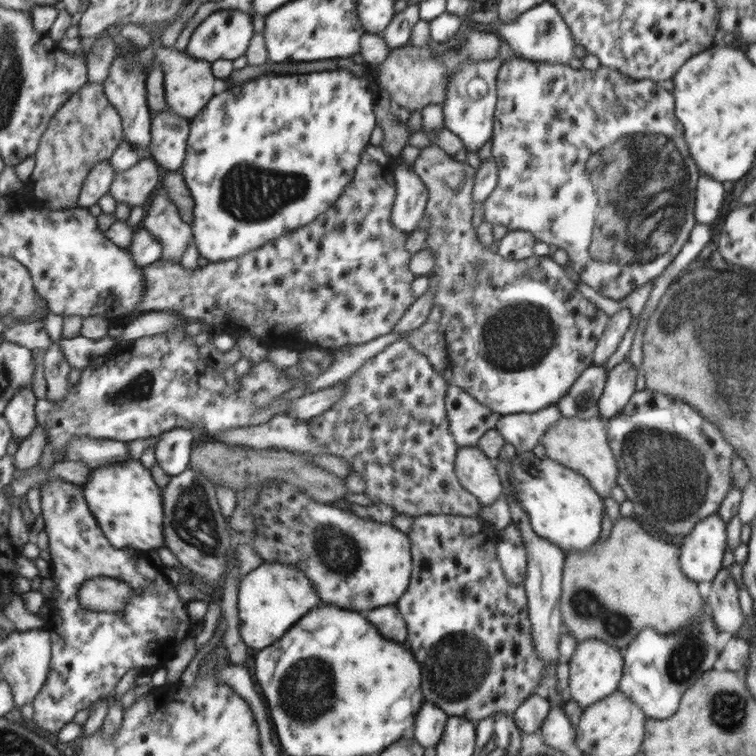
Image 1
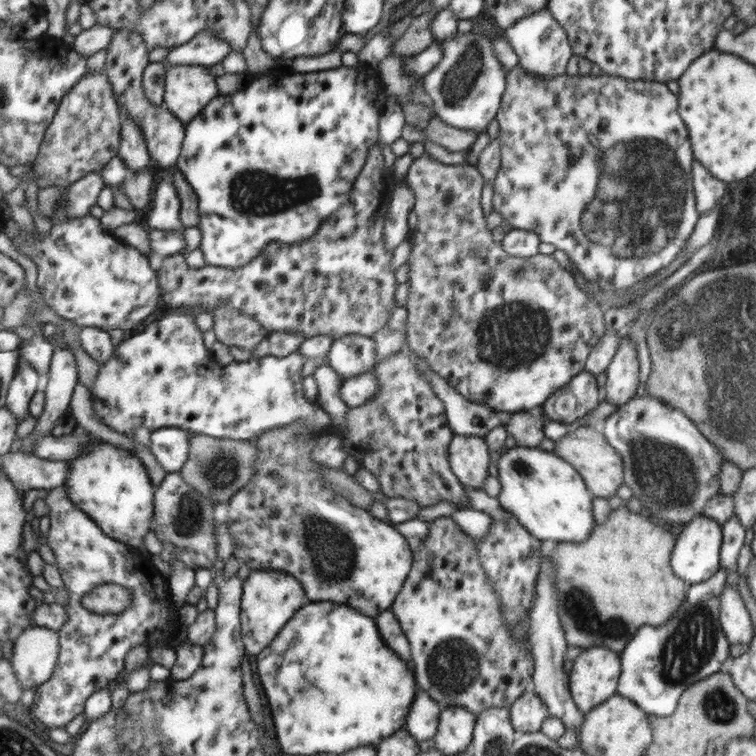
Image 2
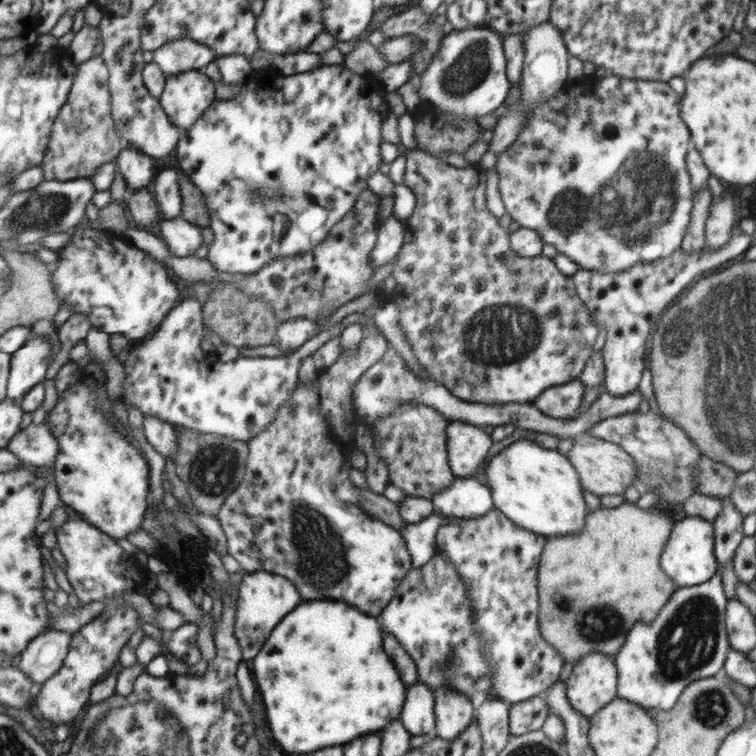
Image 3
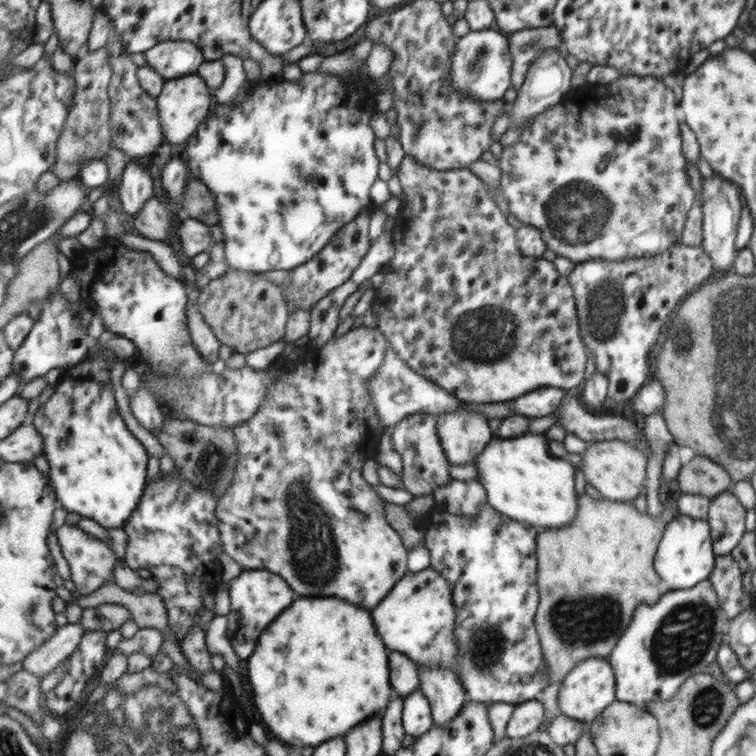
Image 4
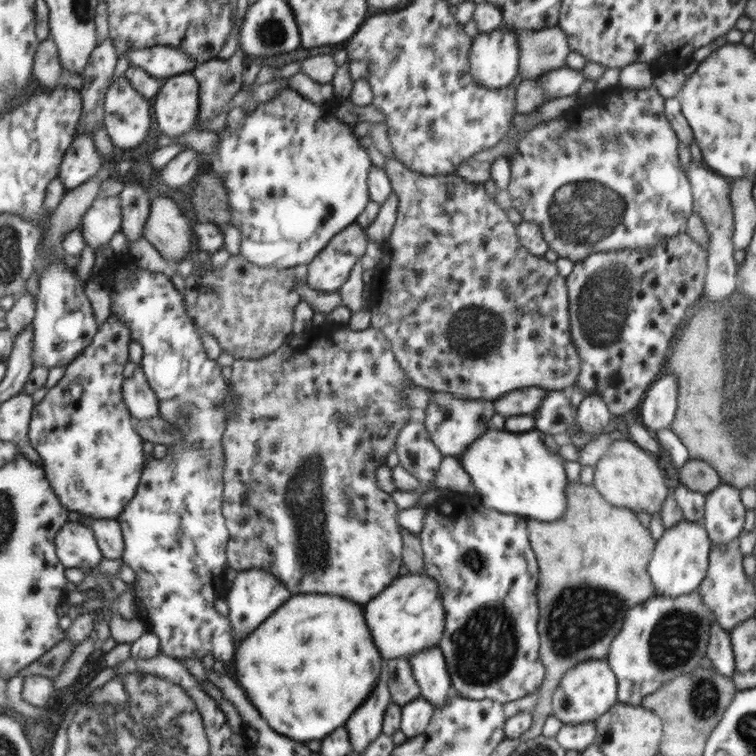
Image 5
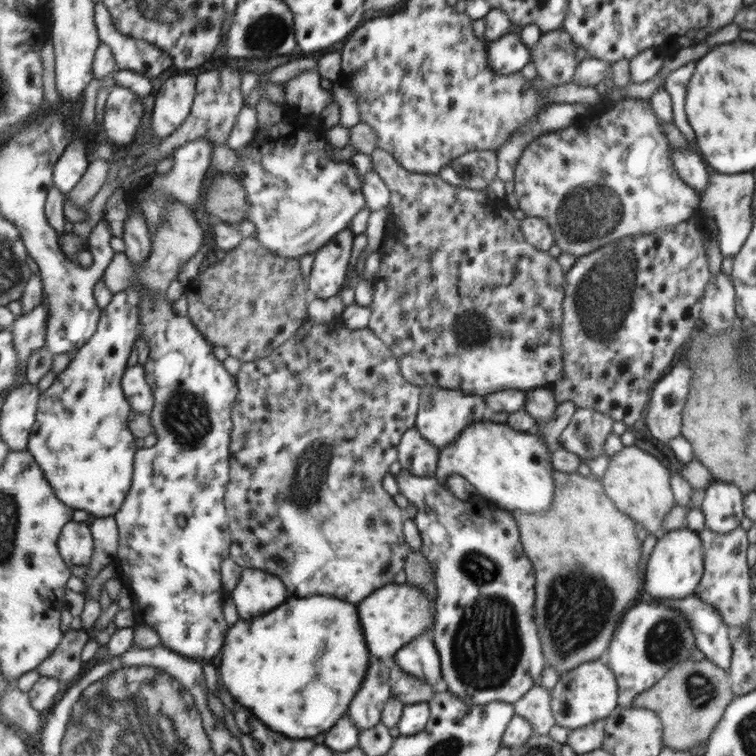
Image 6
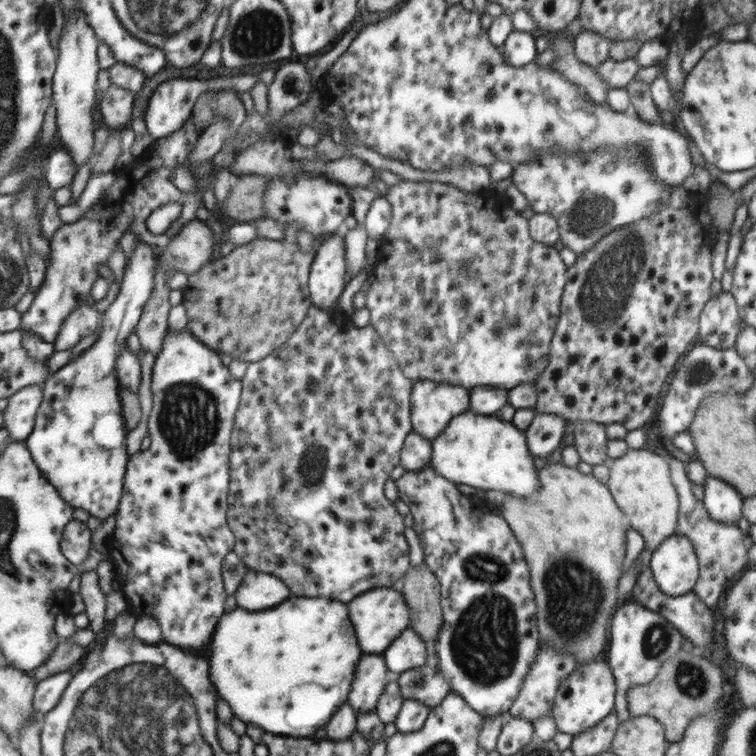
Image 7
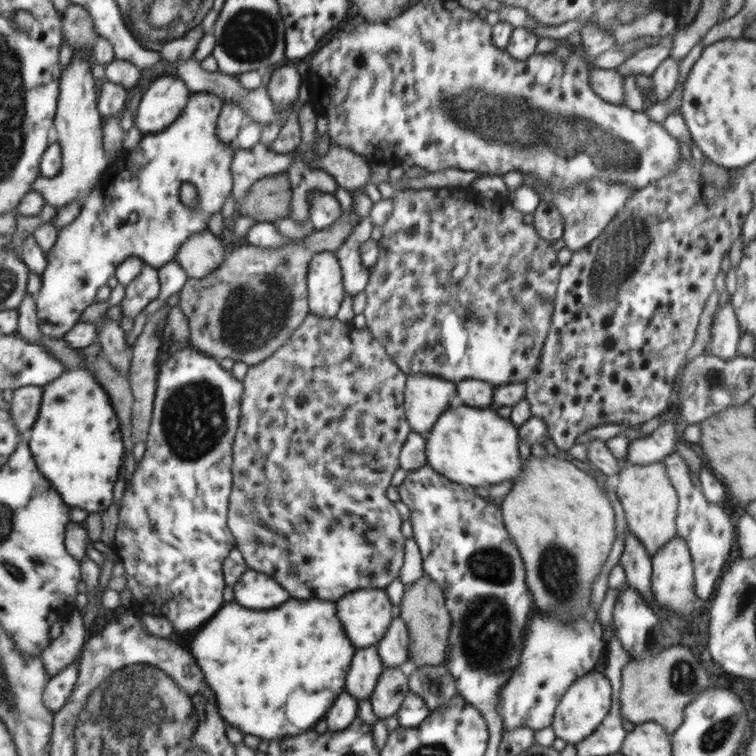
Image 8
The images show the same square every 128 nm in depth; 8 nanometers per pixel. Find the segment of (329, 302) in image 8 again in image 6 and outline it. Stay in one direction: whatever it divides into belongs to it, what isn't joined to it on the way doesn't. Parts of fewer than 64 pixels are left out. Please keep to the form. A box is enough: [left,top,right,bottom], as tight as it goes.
[308,230,355,299]

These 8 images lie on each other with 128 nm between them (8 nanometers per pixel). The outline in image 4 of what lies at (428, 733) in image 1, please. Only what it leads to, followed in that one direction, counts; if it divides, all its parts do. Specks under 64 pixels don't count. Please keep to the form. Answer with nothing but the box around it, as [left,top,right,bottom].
[402,688,435,737]

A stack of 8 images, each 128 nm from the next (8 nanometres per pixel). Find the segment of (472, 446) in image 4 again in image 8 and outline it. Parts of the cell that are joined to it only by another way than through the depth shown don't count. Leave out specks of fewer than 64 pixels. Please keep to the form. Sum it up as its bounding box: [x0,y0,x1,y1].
[406,373,459,434]

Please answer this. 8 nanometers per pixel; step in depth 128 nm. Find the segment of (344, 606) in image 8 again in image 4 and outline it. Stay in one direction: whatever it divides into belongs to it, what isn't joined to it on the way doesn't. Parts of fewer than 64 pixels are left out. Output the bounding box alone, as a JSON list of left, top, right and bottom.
[372,567,459,669]

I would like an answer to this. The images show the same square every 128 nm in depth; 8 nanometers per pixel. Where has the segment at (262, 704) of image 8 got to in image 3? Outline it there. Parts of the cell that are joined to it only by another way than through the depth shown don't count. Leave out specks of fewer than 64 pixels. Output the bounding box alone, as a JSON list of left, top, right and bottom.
[252,602,407,754]

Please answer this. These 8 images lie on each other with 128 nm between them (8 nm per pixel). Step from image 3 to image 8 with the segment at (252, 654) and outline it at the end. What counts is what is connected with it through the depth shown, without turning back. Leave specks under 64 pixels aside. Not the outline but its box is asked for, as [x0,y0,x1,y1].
[233,568,290,610]

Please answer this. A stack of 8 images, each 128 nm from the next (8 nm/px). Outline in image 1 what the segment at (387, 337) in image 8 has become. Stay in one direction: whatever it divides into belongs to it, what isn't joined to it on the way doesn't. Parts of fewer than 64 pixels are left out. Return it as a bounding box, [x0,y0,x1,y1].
[407,145,608,415]

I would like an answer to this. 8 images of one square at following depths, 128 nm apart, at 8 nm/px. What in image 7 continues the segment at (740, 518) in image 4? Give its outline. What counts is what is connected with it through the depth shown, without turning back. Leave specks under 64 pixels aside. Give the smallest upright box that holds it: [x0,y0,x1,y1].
[704,476,743,524]

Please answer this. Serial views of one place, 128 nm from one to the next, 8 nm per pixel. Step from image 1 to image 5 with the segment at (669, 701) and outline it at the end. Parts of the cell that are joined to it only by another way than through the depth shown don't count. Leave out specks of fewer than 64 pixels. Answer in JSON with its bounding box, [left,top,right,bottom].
[606,590,715,706]

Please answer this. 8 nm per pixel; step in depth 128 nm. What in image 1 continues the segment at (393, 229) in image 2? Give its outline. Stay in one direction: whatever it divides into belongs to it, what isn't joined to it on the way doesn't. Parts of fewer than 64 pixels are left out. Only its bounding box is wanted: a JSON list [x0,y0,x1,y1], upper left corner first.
[392,155,429,234]

